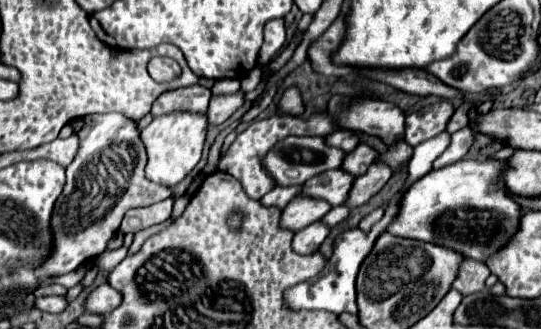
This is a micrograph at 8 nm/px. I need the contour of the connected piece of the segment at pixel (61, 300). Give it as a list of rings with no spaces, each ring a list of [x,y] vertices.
[[[52,295],[52,297],[36,299],[36,307],[42,311],[48,311],[48,313],[60,313],[66,309],[66,305],[68,305],[66,295]]]

